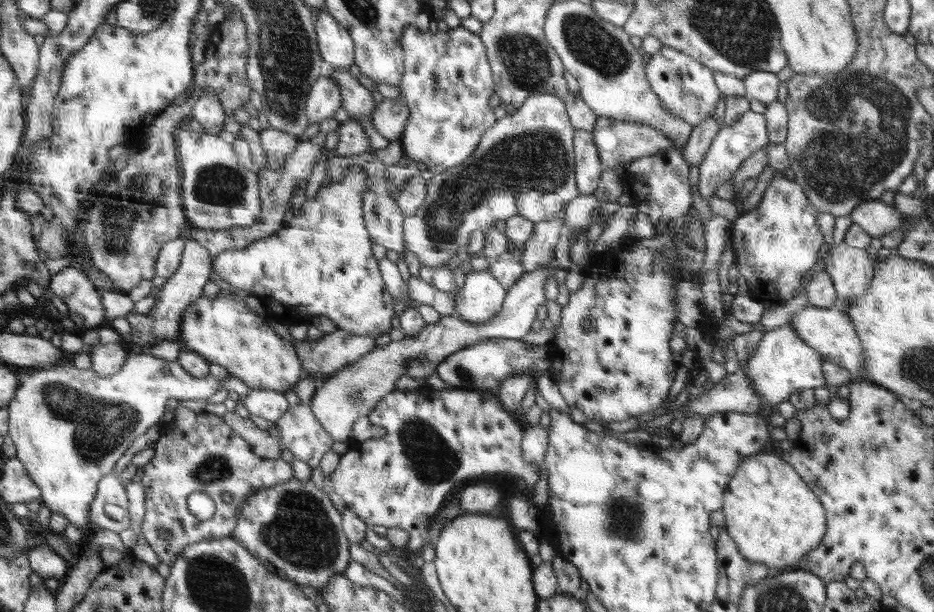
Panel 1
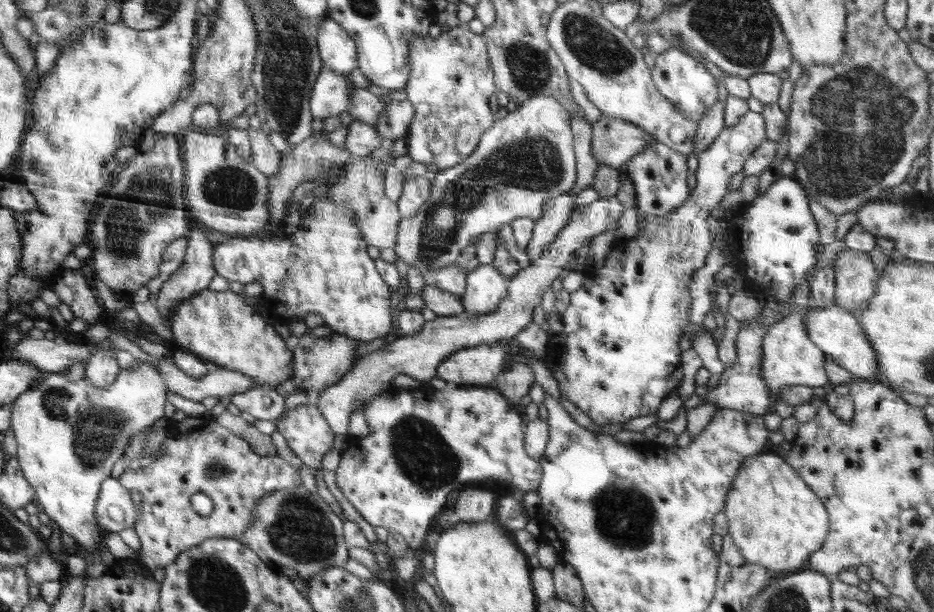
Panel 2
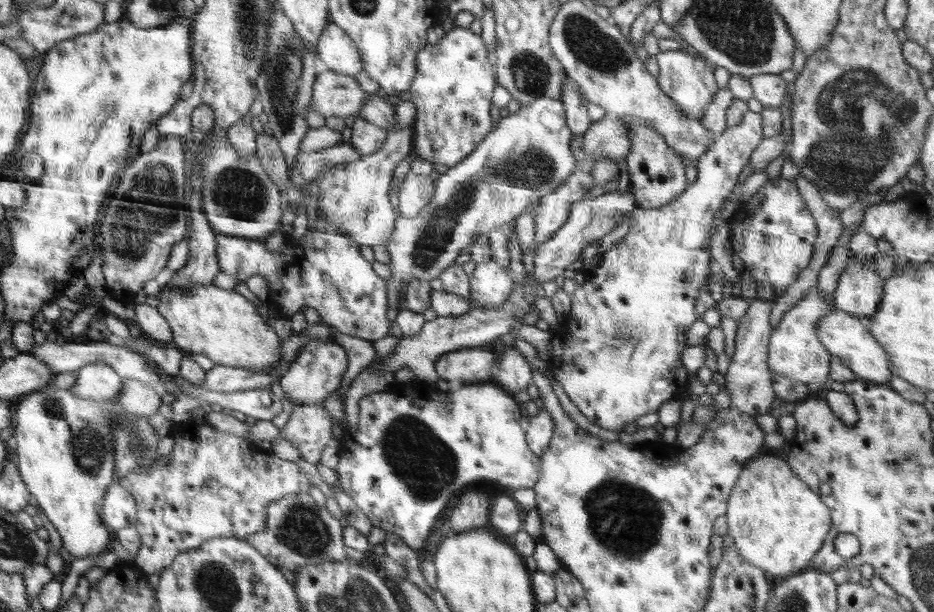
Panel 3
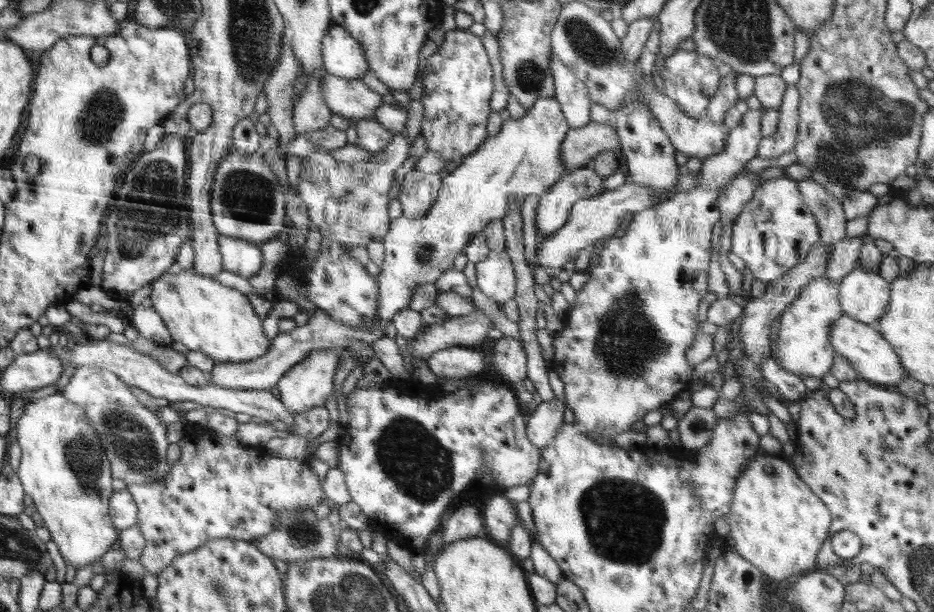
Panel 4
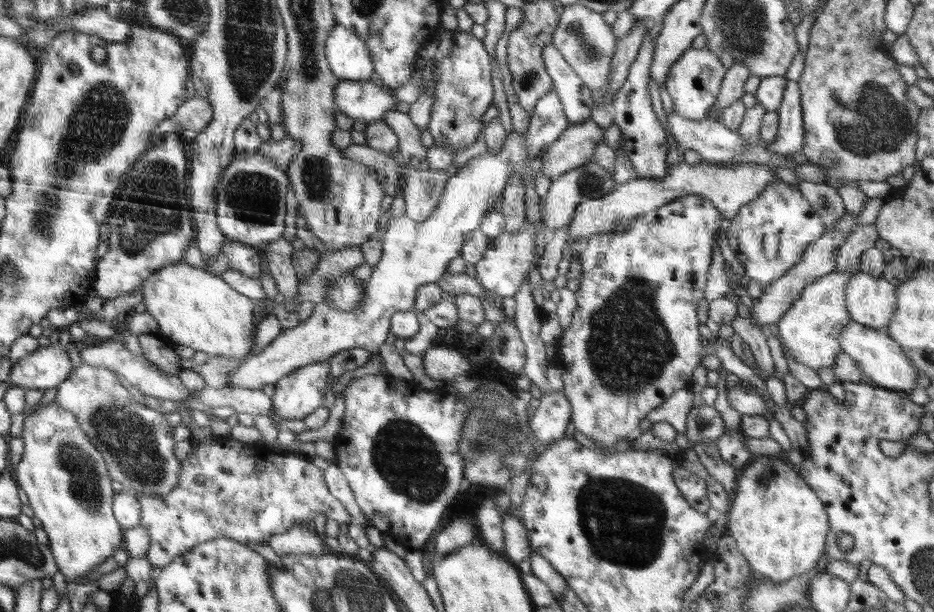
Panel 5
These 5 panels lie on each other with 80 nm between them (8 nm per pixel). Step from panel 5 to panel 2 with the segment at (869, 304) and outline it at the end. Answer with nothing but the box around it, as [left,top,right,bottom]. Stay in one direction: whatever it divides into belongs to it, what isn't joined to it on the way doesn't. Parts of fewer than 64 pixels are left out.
[835,247,879,315]

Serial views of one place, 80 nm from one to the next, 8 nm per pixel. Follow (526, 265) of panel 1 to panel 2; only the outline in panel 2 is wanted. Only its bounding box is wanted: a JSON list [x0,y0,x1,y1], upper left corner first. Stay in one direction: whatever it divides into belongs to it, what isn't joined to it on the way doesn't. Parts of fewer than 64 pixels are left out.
[526,186,577,262]

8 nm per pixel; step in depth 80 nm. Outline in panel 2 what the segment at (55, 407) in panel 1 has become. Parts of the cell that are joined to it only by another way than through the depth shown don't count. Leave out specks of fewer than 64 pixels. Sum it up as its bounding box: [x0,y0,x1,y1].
[11,359,258,550]

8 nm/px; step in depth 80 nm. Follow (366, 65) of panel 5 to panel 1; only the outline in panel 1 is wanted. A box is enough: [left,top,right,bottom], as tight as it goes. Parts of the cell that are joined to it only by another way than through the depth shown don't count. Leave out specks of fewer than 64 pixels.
[315,10,355,69]

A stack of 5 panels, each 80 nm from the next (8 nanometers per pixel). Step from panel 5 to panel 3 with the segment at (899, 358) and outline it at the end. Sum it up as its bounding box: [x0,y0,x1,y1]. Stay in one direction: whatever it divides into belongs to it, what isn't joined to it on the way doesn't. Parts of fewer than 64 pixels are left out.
[816,308,893,385]

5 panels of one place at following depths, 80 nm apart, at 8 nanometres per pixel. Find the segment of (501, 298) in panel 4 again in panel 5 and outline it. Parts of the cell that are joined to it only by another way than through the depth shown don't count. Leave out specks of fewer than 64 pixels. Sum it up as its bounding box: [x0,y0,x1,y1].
[475,219,539,299]

